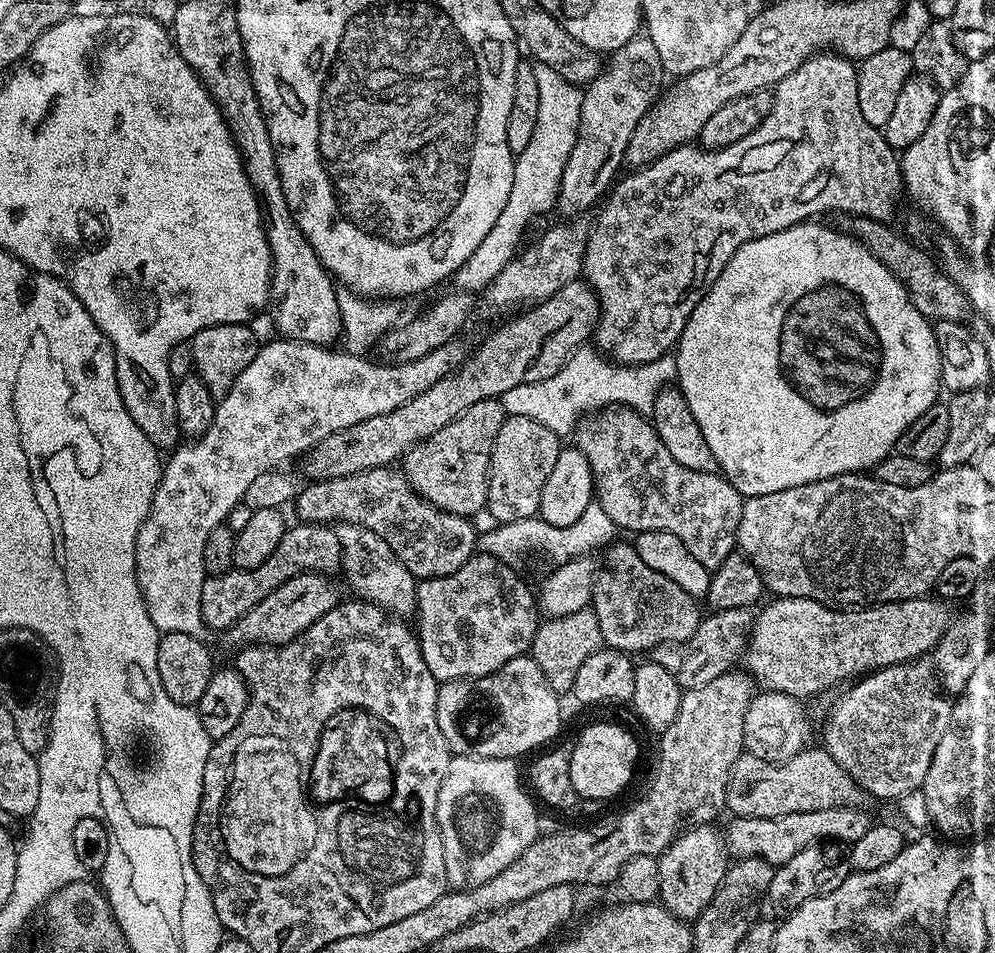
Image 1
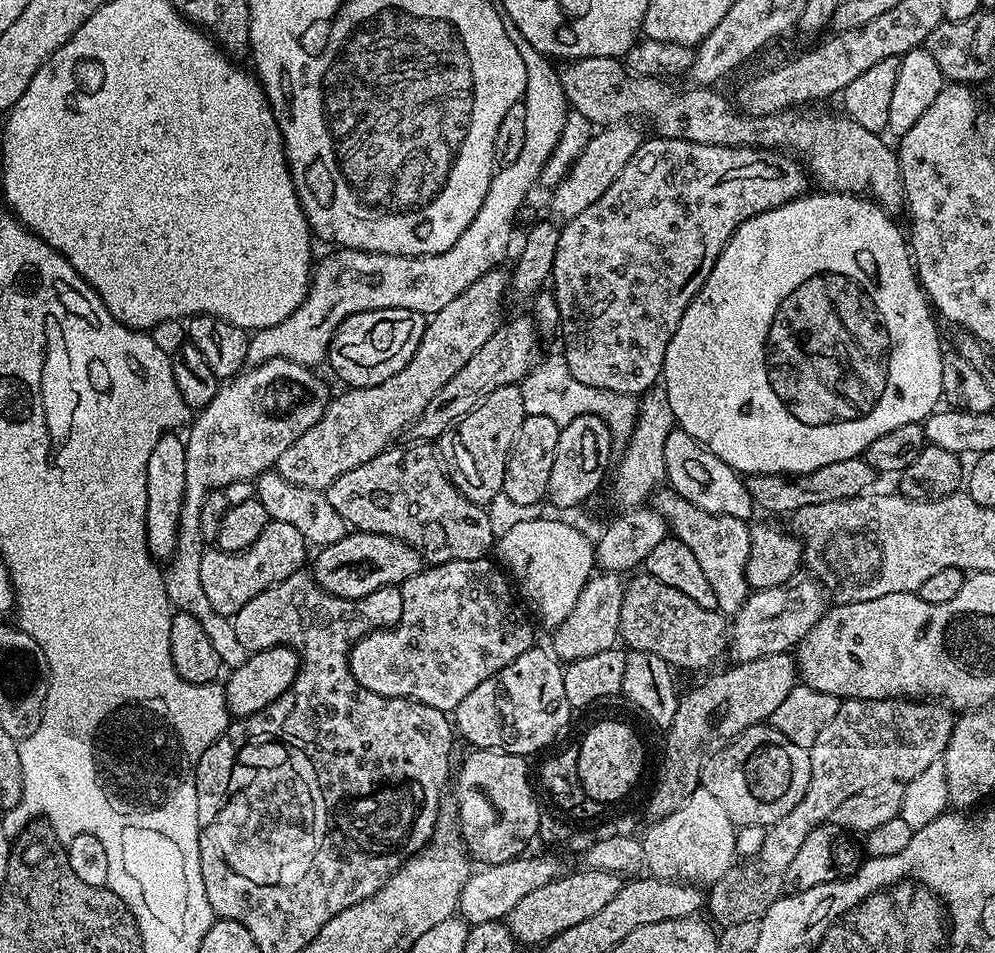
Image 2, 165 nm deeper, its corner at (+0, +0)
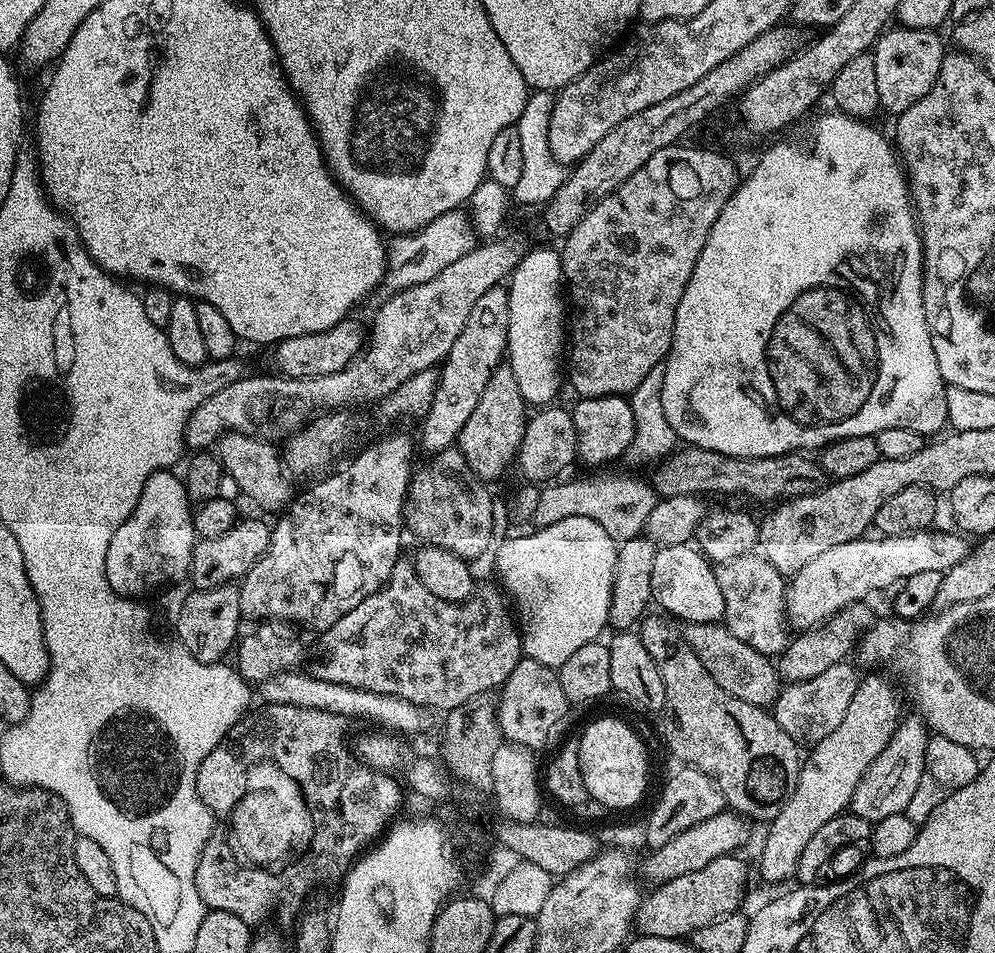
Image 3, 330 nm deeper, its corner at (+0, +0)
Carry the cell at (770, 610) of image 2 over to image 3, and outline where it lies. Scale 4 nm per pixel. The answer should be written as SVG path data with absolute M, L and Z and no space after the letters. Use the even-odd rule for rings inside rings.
M925 530L905 536L877 535L877 540L861 538L842 542L811 562L806 562L787 581L784 594L784 610L789 625L796 630L816 628L824 624L844 607L860 601L867 601L883 588L891 589L906 578L922 570L948 572L967 558L970 544L959 531L936 532ZM964 540L965 541L964 541ZM892 584L892 585L891 585Z

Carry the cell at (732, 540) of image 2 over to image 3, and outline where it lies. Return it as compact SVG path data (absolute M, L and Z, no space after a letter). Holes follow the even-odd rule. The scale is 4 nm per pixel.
M759 554L739 556L725 564L715 565L715 570L724 603L722 622L730 634L742 638L746 646L754 646L758 654L779 658L790 641L790 625L784 610L786 577Z

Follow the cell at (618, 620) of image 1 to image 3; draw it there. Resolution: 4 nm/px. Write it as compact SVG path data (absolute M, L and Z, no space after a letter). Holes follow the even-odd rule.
M723 622L719 624L684 624L682 628L684 641L698 654L698 662L710 670L710 678L726 690L734 698L742 702L750 702L759 708L771 709L780 696L782 679L777 665L770 662L769 657L758 654L754 646L746 646L742 638L730 634Z

